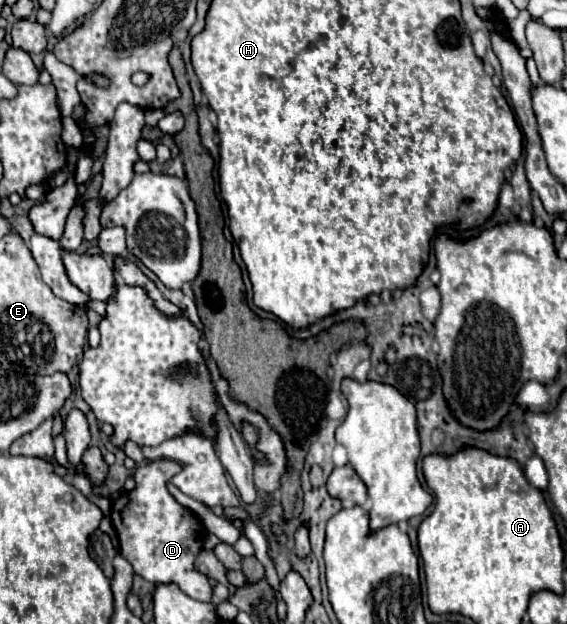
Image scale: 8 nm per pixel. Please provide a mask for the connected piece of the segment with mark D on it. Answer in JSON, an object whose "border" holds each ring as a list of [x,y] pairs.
{"border":[[[170,459],[150,461],[136,469],[134,491],[124,491],[112,503],[112,525],[120,539],[120,553],[132,563],[134,573],[152,583],[176,583],[196,601],[210,601],[214,591],[208,575],[194,567],[198,553],[204,547],[204,523],[168,493],[168,479],[182,471],[182,465]]]}

